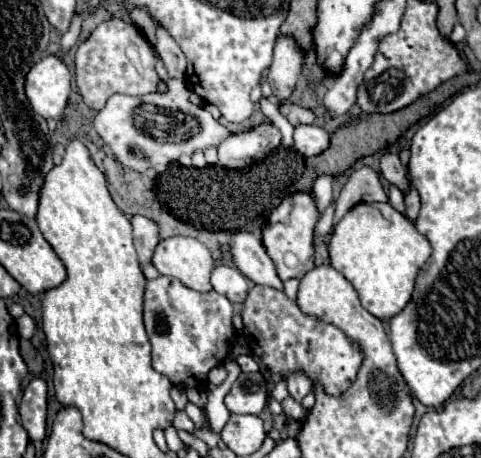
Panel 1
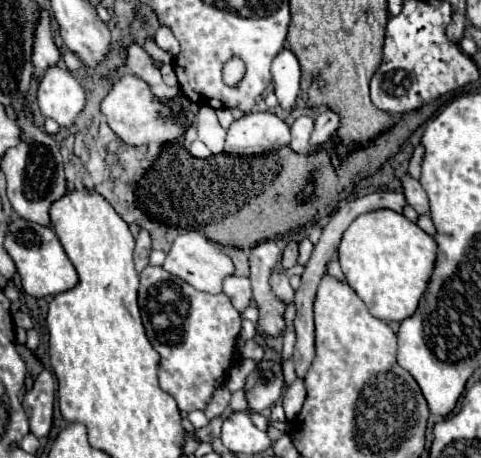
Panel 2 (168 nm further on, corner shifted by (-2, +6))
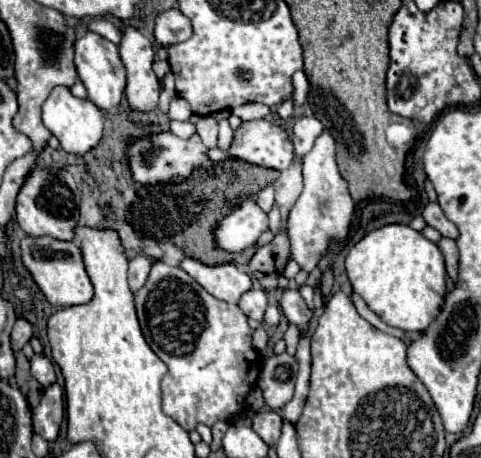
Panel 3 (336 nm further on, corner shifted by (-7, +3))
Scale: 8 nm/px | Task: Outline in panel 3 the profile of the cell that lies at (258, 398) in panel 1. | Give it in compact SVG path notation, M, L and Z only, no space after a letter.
M283 352L265 360L257 386L263 390L265 404L273 410L283 408L295 390L297 376L297 360L295 356Z

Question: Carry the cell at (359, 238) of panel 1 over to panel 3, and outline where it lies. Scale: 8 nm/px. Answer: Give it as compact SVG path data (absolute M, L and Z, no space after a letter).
M405 224L371 230L347 254L347 276L353 292L389 326L405 332L425 332L437 318L447 294L447 272L437 244Z

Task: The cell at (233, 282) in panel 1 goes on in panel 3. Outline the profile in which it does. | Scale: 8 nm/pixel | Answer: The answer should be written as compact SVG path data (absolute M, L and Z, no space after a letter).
M249 290L241 296L239 308L253 320L263 322L265 310L267 310L267 294L263 290Z

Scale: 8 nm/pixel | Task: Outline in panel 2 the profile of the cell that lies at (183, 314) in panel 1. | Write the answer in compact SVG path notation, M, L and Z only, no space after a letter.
M146 267L140 273L138 305L142 311L146 335L152 347L160 353L160 367L158 367L160 387L176 399L180 411L194 411L194 409L204 411L214 389L222 385L226 371L232 367L236 359L234 347L236 347L236 337L242 327L240 313L234 309L234 305L224 293L212 295L212 293L196 291L190 285L186 285L182 279L166 273L162 267Z

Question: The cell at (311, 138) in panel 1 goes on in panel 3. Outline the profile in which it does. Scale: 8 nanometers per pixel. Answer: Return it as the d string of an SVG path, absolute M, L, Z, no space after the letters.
M301 116L293 122L293 128L291 128L291 142L293 142L293 148L295 148L295 156L305 156L317 136L323 132L323 124L317 120L317 118L309 118L309 116Z

